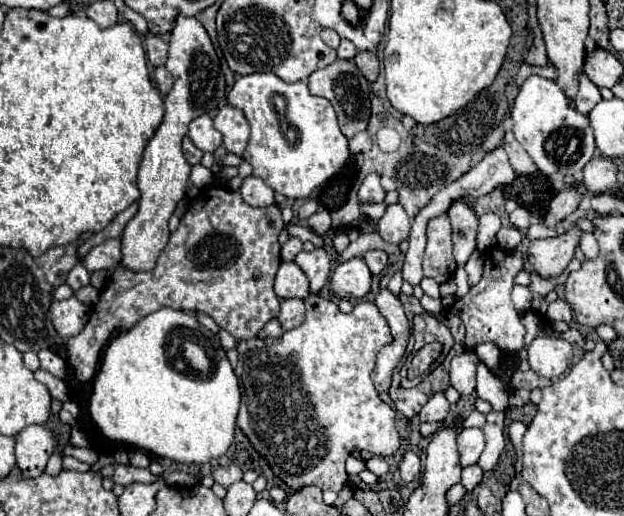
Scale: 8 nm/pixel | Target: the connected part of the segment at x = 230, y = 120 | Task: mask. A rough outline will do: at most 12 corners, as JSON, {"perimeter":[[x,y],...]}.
{"perimeter":[[225,103],[213,123],[225,149],[241,155],[249,141],[243,111]]}

